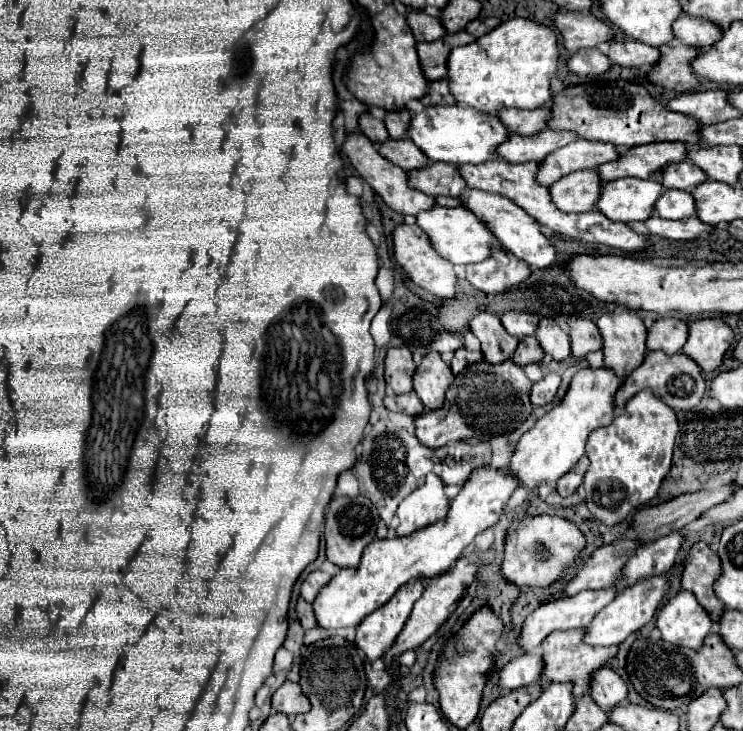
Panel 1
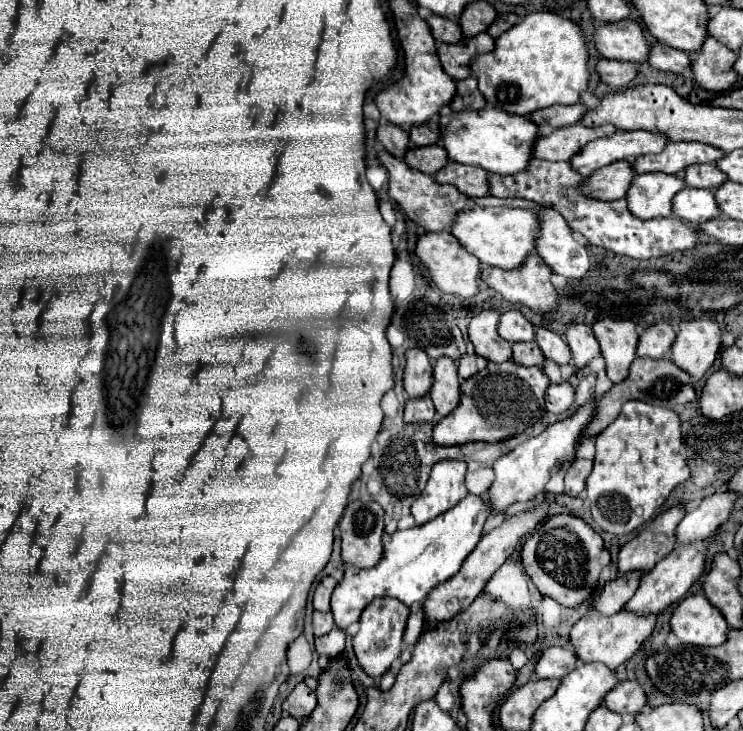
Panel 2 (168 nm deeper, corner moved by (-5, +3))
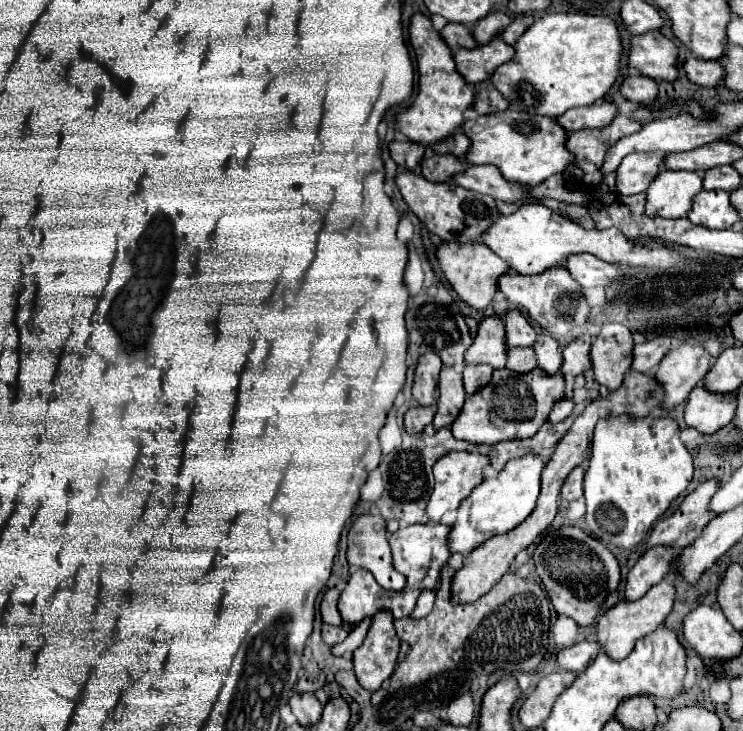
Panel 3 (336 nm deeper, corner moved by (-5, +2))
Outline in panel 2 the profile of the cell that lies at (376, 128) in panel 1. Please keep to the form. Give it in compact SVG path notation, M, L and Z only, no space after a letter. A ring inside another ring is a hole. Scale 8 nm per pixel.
M388 125L388 127L380 127L376 133L376 139L382 143L382 147L390 153L396 155L398 159L404 157L406 149L410 149L410 137L404 129L400 129L398 125Z

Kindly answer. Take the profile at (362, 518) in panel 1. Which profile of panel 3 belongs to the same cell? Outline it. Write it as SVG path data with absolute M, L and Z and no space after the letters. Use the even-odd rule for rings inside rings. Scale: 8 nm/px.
M364 512L364 514L356 516L356 520L352 522L352 526L348 530L348 552L346 552L346 558L348 558L350 566L364 568L364 570L372 572L374 578L378 580L378 584L384 586L386 590L404 590L406 576L392 568L390 546L388 546L388 540L386 540L386 522L384 522L384 518L380 514Z

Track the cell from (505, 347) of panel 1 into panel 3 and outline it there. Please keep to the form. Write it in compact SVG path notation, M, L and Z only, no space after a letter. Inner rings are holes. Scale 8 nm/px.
M486 316L476 330L472 346L466 350L466 364L490 364L492 368L506 366L508 346L504 342L504 324L498 316Z

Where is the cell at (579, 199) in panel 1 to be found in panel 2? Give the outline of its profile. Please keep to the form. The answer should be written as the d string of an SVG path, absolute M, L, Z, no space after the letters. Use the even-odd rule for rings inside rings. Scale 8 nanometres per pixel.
M622 159L616 161L600 171L596 171L594 175L586 177L588 181L584 181L582 191L598 197L602 201L614 201L614 199L622 199L628 193L628 185L632 183L632 177L636 175L636 171L632 169L632 163Z

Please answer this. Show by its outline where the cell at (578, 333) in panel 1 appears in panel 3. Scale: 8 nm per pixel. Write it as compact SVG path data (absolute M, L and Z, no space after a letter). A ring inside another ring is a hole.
M580 336L564 348L564 364L562 364L564 374L578 376L578 374L584 374L592 368L590 344L592 344L590 336Z

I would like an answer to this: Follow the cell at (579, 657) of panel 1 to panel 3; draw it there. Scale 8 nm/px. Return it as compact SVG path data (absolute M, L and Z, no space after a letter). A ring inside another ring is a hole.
M666 578L662 582L658 582L656 586L652 586L640 600L636 600L636 602L618 602L616 606L612 606L608 612L604 612L598 618L598 624L596 624L596 640L598 640L600 648L612 660L626 658L632 652L636 640L644 638L646 634L650 634L652 630L656 630L664 622L664 618L672 610L672 602L674 602L674 586Z

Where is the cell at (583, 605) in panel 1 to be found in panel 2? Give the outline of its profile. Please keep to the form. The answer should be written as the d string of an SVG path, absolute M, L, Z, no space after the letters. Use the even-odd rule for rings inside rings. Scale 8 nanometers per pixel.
M632 571L632 573L620 573L618 579L610 581L602 593L596 599L596 611L604 613L604 615L614 615L618 611L624 609L624 605L628 603L628 599L632 599L632 595L636 593L638 585L640 585L640 571Z

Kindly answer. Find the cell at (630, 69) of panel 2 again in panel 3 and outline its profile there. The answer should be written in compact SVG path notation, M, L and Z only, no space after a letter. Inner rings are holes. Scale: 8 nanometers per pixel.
M626 76L620 84L620 94L634 104L650 106L656 100L658 84L654 78L648 76Z

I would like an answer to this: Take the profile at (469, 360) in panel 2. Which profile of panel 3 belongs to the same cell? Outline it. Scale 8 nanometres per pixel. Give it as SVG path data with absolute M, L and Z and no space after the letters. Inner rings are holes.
M468 364L464 368L464 388L466 394L474 394L480 386L488 384L488 378L492 378L492 366L488 364Z

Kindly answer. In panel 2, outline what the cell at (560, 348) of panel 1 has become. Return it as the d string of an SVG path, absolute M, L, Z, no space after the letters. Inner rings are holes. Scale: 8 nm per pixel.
M536 327L536 343L538 343L538 347L540 347L540 351L544 353L546 359L550 359L558 365L568 365L570 363L570 359L572 359L570 357L570 347L554 331L550 331L546 327Z

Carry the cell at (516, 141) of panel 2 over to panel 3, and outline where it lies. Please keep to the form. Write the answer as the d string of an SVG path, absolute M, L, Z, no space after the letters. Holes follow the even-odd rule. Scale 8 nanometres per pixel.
M504 110L488 116L478 116L474 120L474 132L472 120L466 120L462 130L472 142L472 146L466 152L466 162L498 166L500 174L510 182L536 186L550 178L552 174L564 172L572 160L572 154L564 146L566 132L554 122L554 118Z

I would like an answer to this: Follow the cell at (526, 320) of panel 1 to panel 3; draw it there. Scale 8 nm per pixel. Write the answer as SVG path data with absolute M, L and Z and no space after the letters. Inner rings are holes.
M512 308L504 314L504 326L506 326L506 344L512 346L532 346L536 342L536 332L524 318L524 314L518 308Z

